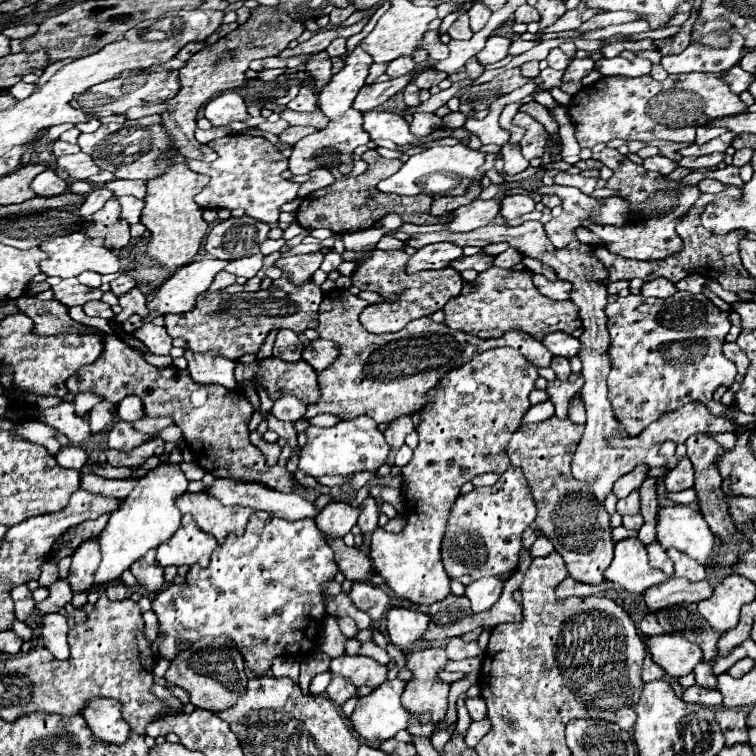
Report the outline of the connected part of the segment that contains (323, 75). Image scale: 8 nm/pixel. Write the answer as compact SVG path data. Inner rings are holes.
M319 51L315 55L311 55L307 59L309 63L305 63L305 71L309 71L313 75L313 79L317 81L317 85L325 85L329 81L331 73L331 57L325 51Z

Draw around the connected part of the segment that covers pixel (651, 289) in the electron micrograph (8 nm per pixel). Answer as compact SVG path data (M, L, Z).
M657 277L653 281L647 281L641 287L641 295L645 295L645 297L659 297L659 299L671 297L675 291L677 291L675 285L669 279L663 279L663 277Z

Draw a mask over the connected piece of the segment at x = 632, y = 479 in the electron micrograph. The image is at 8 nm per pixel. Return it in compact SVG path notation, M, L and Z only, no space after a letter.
M637 465L633 471L629 471L627 475L623 475L623 477L619 477L617 481L615 481L615 485L613 485L613 493L617 495L617 497L627 497L633 489L637 489L641 483L643 483L643 479L647 477L647 471L649 471L649 467L647 465Z

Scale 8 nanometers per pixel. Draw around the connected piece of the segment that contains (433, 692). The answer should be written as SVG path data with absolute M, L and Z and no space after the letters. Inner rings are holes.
M421 649L421 651L415 651L411 655L407 655L407 667L413 671L413 681L407 683L405 691L403 691L403 697L401 697L401 703L403 707L413 713L411 721L409 721L409 727L407 727L407 733L411 737L415 735L425 735L425 737L431 737L433 731L435 731L435 725L445 717L447 713L447 695L449 695L449 683L443 683L437 679L437 671L441 671L447 663L447 655L443 649ZM423 713L429 713L431 719L427 723L419 723L419 715Z

